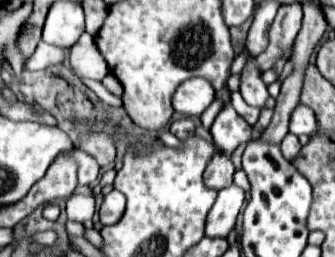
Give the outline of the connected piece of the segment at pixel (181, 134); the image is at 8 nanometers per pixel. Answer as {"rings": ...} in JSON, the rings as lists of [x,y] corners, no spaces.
{"rings":[[[182,117],[182,119],[172,121],[170,131],[172,131],[178,139],[186,139],[188,135],[192,135],[192,133],[194,133],[194,123],[192,123],[188,117]]]}

